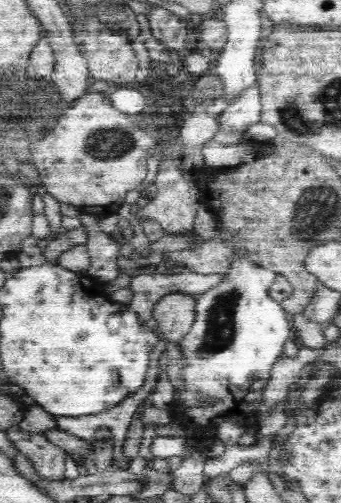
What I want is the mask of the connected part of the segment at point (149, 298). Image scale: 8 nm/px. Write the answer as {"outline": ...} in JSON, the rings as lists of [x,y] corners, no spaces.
{"outline":[[[184,266],[180,272],[132,275],[134,295],[128,307],[135,312],[138,326],[144,328],[150,317],[150,307],[164,295],[176,293],[197,298],[226,281],[228,272],[202,274]]]}

